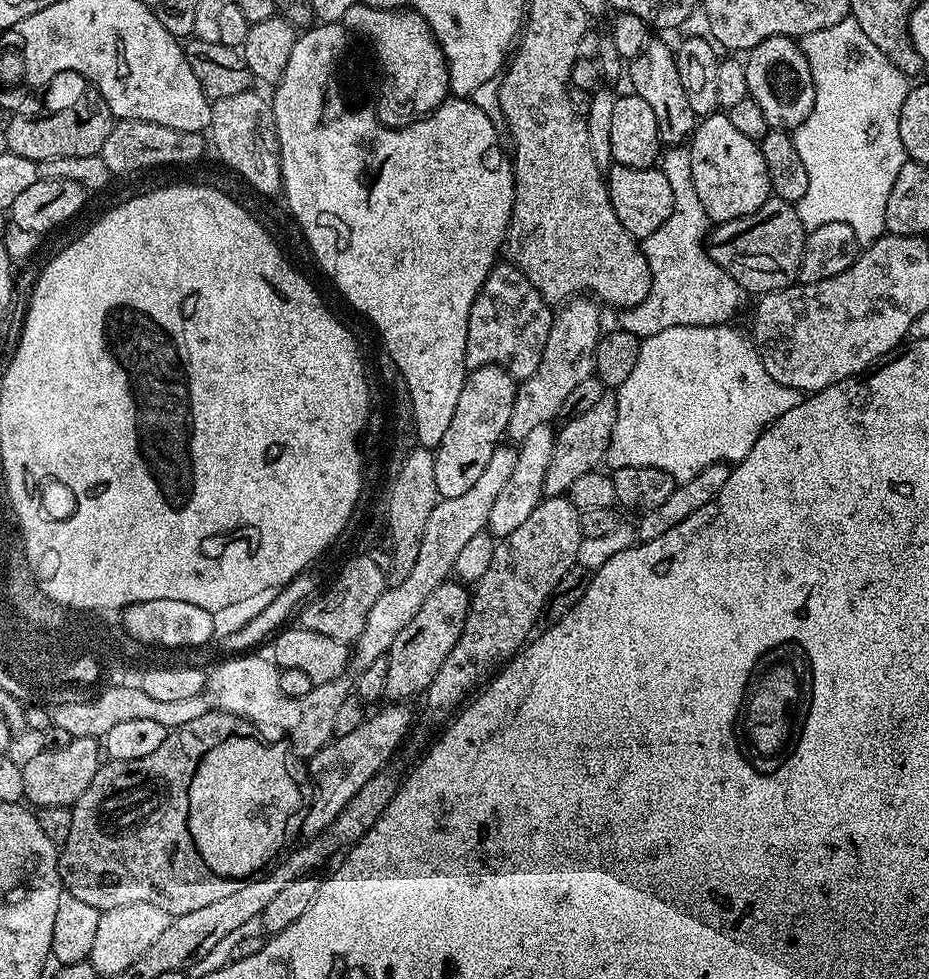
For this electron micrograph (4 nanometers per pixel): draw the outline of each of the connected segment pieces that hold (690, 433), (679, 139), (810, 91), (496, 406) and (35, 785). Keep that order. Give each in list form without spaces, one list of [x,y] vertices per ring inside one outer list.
[[[711,324],[710,326],[670,326],[666,330],[658,330],[658,334],[646,336],[641,339],[638,350],[638,362],[634,362],[634,370],[626,377],[626,382],[622,382],[620,388],[615,389],[616,397],[616,421],[614,430],[610,438],[606,464],[609,469],[625,468],[626,466],[650,466],[658,470],[666,470],[677,482],[683,482],[702,474],[706,466],[714,466],[725,462],[739,462],[750,454],[754,442],[765,430],[770,427],[782,414],[789,410],[794,410],[802,399],[802,394],[796,388],[782,386],[782,382],[774,382],[770,374],[766,374],[766,366],[762,366],[762,358],[758,354],[755,343],[747,335],[744,336],[738,329],[732,328],[728,324]]]
[[[656,38],[649,39],[648,45],[628,65],[628,76],[632,79],[631,91],[646,98],[654,118],[658,118],[658,134],[661,145],[680,146],[696,130],[698,117],[690,110],[690,101],[686,99],[686,90],[682,90],[682,78],[678,75],[678,62],[673,45],[663,44]]]
[[[771,36],[758,46],[754,46],[747,53],[748,60],[743,61],[746,70],[746,86],[748,95],[762,106],[762,114],[766,114],[766,122],[772,130],[794,130],[814,110],[814,78],[810,74],[810,62],[806,58],[803,47],[793,37],[790,36]]]
[[[482,366],[473,368],[464,377],[462,394],[458,394],[458,406],[454,406],[454,418],[450,418],[450,427],[442,437],[442,442],[434,450],[434,486],[438,486],[438,494],[441,500],[446,498],[458,498],[474,486],[474,482],[486,470],[490,463],[490,454],[505,439],[508,423],[510,422],[510,410],[514,410],[514,398],[516,397],[517,381],[504,368]]]
[[[95,736],[90,738],[73,738],[62,750],[39,750],[28,761],[22,764],[22,790],[24,800],[29,805],[66,806],[71,808],[78,798],[94,782],[94,774],[98,774],[102,763],[102,744]]]

